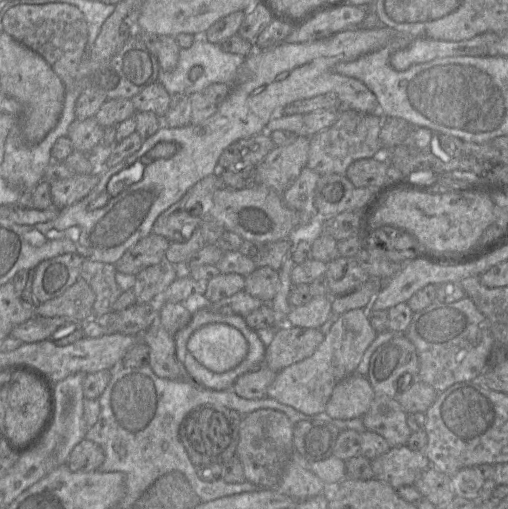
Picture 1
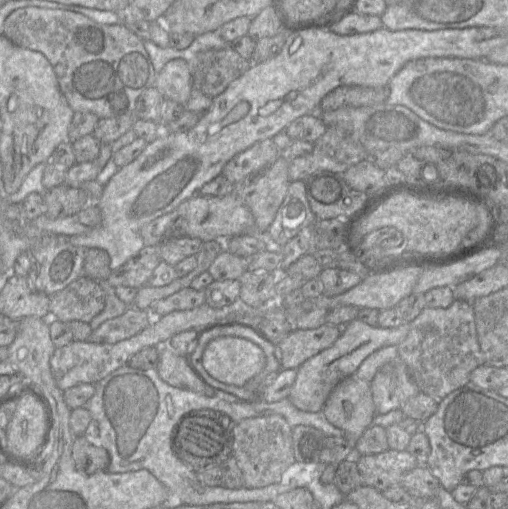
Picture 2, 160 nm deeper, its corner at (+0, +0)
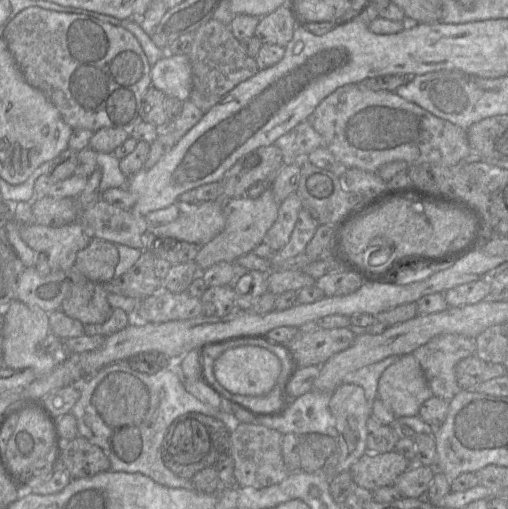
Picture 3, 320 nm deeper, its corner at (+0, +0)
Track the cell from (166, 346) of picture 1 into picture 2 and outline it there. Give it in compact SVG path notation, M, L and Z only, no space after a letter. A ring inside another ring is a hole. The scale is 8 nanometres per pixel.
M167 345L160 346L160 359L156 370L169 385L205 394L206 384L192 368L187 356L176 354Z

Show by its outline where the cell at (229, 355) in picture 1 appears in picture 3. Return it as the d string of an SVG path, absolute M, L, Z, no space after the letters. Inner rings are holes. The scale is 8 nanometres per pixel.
M254 345L226 350L215 361L213 371L216 380L233 394L267 397L277 382L282 363L276 353Z

